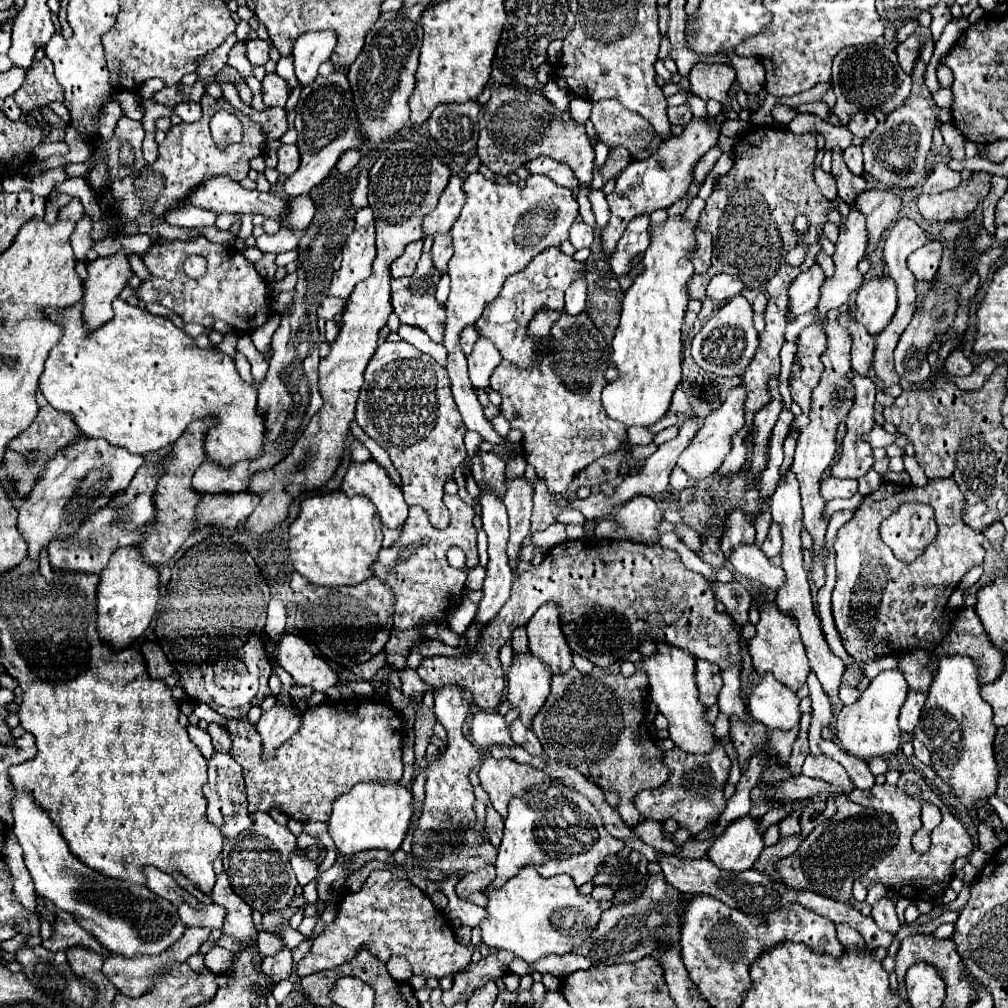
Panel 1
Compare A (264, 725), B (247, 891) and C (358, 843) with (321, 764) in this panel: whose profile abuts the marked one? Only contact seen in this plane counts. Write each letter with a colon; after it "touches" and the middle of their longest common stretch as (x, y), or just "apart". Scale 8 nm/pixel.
A: touches (280, 746)
B: touches (259, 811)
C: touches (353, 787)

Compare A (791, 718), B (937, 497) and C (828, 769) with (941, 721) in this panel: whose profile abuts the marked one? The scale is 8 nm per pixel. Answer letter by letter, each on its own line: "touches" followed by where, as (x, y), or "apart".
A: apart
B: touches (960, 655)
C: apart

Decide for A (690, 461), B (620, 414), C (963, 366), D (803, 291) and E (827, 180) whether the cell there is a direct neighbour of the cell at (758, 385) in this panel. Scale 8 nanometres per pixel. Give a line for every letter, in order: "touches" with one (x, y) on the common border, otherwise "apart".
A: touches (737, 429)
B: touches (686, 286)
C: apart
D: touches (787, 290)
E: touches (817, 184)

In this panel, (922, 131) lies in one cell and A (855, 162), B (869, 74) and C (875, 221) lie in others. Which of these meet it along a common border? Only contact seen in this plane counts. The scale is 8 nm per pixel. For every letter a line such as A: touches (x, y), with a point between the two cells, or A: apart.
A: touches (862, 160)
B: touches (906, 98)
C: touches (890, 190)

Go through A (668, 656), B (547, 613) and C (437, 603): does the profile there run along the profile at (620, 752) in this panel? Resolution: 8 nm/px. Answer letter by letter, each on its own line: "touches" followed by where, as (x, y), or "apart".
A: touches (647, 678)
B: touches (562, 673)
C: apart

